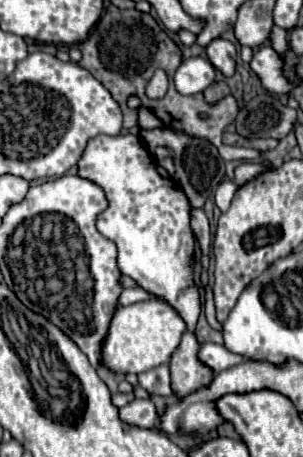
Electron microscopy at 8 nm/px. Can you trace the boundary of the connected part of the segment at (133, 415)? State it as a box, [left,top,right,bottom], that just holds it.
[120,399,158,429]

